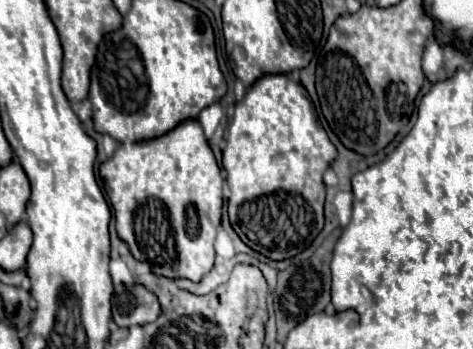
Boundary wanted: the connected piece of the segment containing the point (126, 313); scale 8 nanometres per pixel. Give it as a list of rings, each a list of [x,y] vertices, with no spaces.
[[[142,285],[122,287],[112,295],[112,319],[122,329],[152,323],[158,319],[158,315],[158,299]]]

